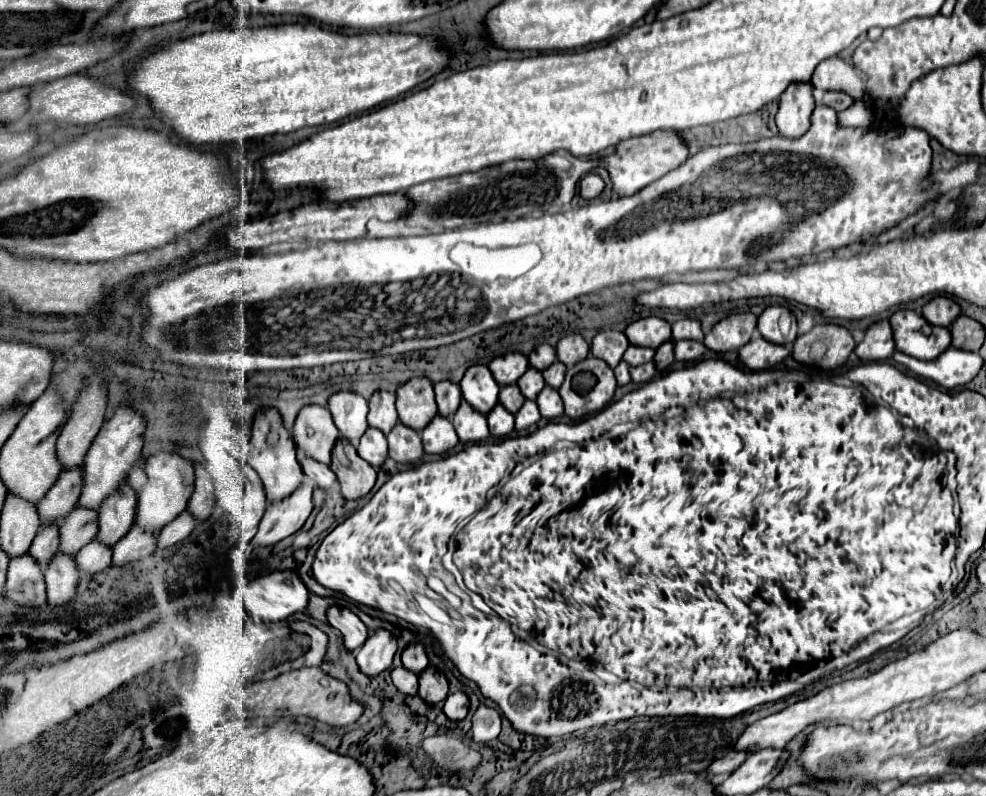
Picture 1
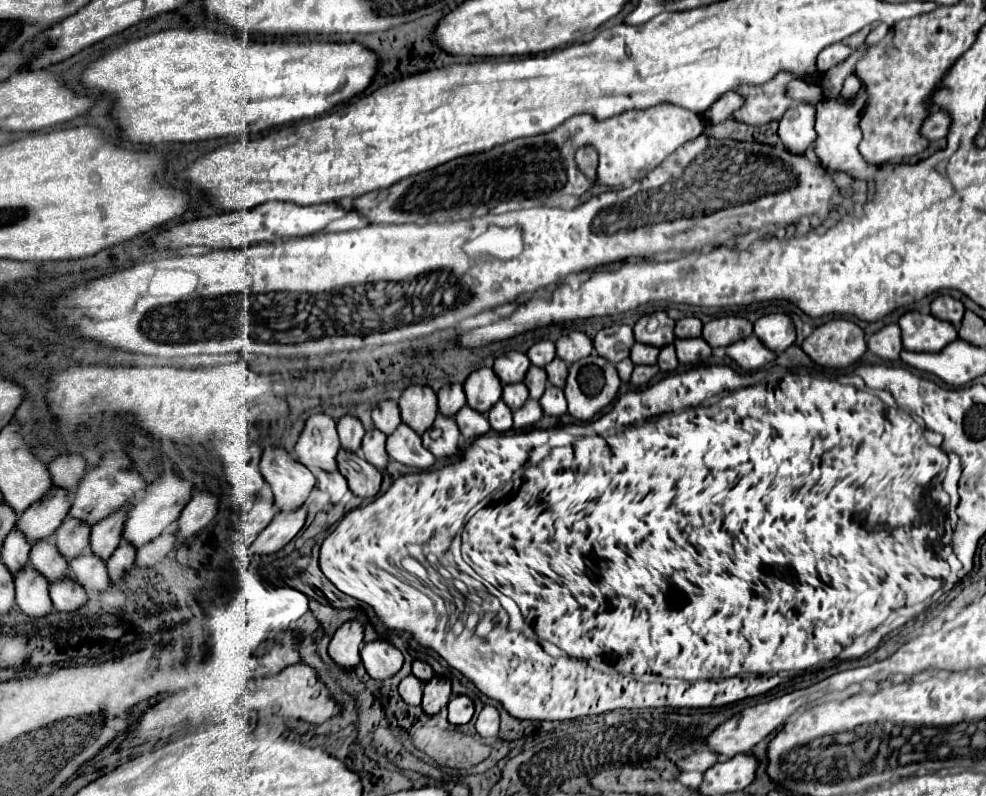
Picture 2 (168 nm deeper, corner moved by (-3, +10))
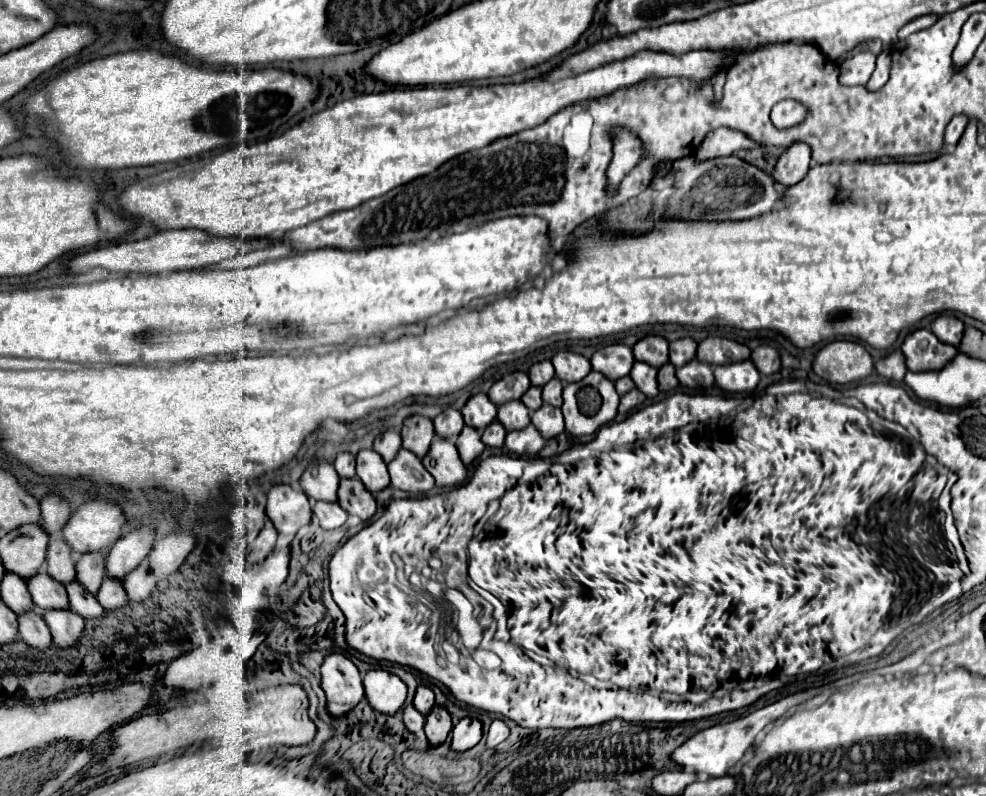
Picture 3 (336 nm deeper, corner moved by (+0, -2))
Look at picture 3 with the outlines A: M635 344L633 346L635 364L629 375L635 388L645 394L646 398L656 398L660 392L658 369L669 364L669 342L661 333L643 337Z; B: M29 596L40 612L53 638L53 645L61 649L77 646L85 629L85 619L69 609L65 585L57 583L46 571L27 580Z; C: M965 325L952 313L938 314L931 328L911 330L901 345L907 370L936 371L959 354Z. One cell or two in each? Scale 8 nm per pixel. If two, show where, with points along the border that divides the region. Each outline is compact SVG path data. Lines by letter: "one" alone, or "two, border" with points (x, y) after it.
A: two, border (635, 361), (644, 361), (657, 369)
B: two, border (68, 609), (53, 609), (38, 610)
C: two, border (930, 328), (939, 339), (958, 349)

